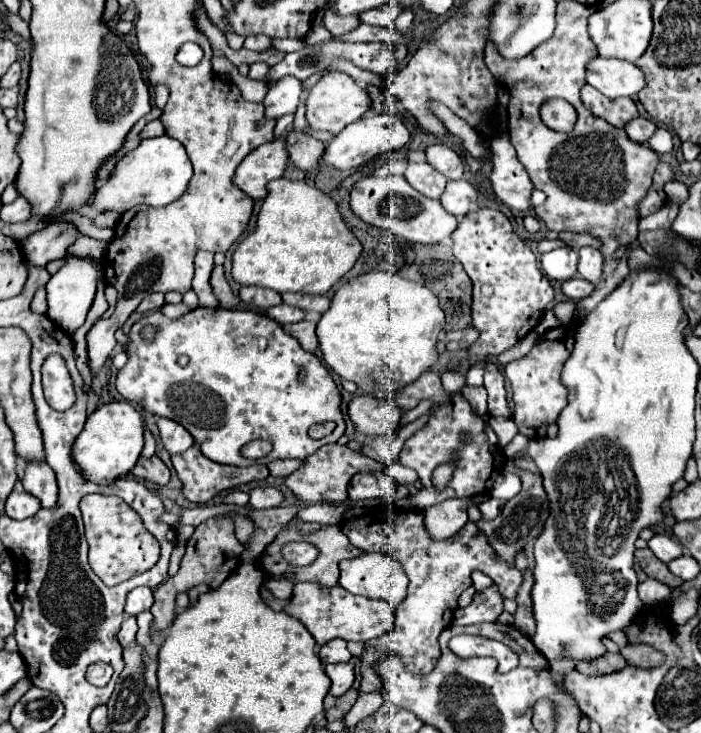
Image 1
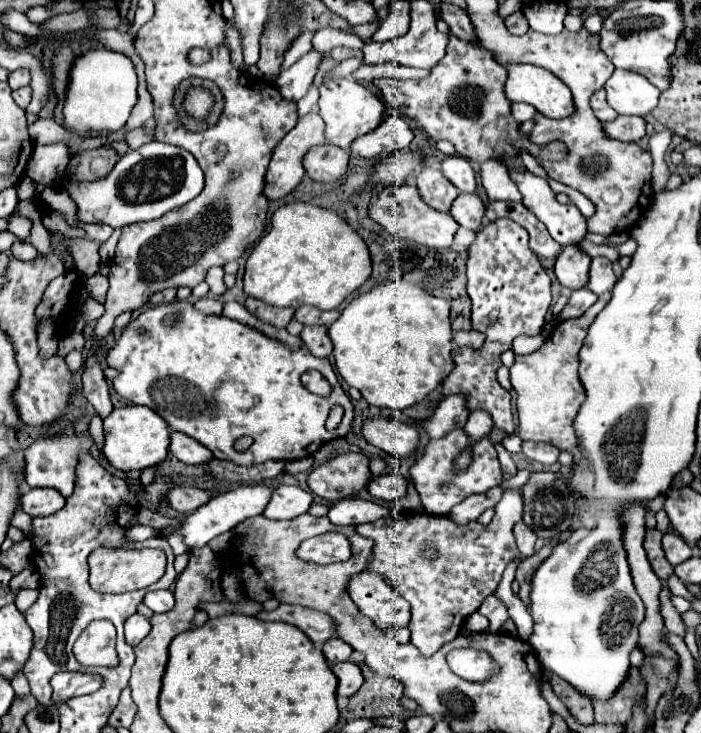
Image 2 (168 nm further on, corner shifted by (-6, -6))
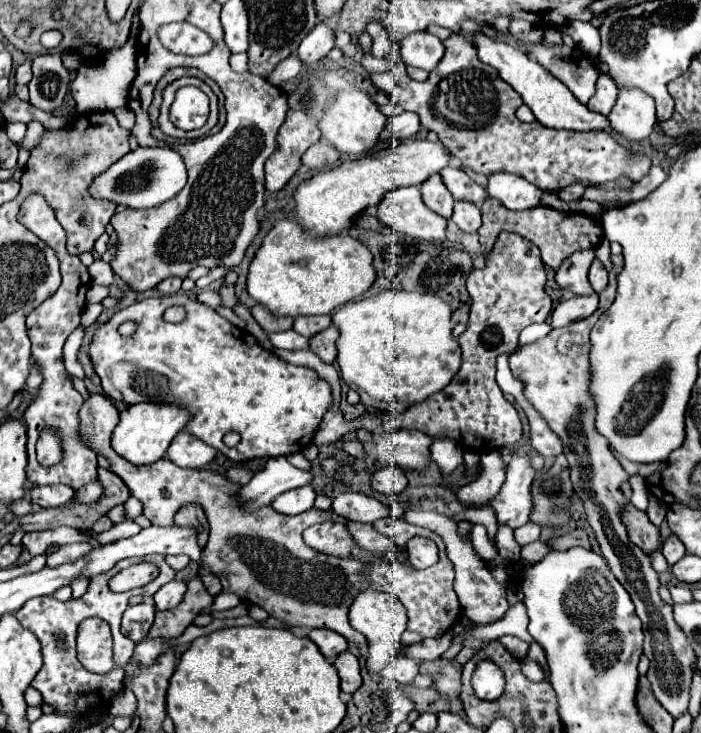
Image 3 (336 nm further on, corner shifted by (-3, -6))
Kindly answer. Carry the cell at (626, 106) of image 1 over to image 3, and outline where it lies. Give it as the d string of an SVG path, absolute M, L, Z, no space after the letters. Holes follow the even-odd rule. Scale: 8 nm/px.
M600 75L596 81L596 93L586 107L594 113L608 115L616 103L616 95L618 95L618 87L612 83L612 79L608 75Z

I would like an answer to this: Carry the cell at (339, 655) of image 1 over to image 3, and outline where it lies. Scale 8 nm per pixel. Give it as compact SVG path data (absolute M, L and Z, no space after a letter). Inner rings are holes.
M310 629L308 637L320 647L320 651L326 659L332 659L332 657L336 657L348 649L346 639L334 631L330 631L330 629Z

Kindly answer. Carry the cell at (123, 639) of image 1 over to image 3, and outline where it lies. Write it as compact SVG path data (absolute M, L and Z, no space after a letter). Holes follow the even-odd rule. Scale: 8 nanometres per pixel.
M152 601L128 607L122 615L122 633L134 643L142 641L154 623L154 615L156 615L156 607Z

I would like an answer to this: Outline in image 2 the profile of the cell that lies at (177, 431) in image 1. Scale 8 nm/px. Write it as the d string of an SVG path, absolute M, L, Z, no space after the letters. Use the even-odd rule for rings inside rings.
M171 431L169 449L179 461L189 463L189 465L207 463L207 461L213 459L213 453L205 445L201 445L193 437L187 437L185 433L177 433L177 431Z

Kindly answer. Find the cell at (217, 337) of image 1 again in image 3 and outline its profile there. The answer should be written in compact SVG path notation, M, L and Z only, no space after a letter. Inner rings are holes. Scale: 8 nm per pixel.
M182 291L168 297L142 299L126 309L116 311L110 321L102 323L94 331L88 355L94 363L96 375L102 379L104 393L110 399L122 401L126 405L136 405L142 401L184 403L192 411L192 421L186 425L186 431L216 447L236 463L304 451L306 445L314 439L314 433L332 401L330 385L320 379L314 369L296 367L278 359L274 353L260 347L248 331L234 327L212 307L188 299L188 295ZM174 305L182 305L186 309L186 319L182 323L168 323L162 317L164 311ZM124 319L136 323L136 333L130 337L122 337L118 333L118 325L124 323ZM228 431L240 433L242 439L236 447L224 445L222 437Z

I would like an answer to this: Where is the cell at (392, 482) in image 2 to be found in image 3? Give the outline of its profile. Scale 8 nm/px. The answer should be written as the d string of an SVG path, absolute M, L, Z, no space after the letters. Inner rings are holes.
M388 465L372 475L372 489L386 495L400 495L408 485L404 471L398 465Z

